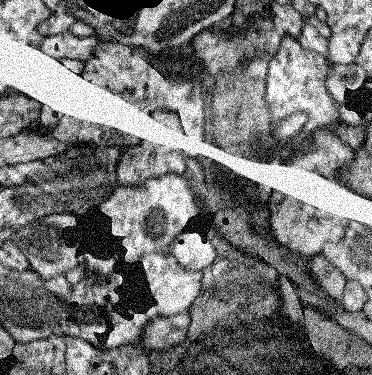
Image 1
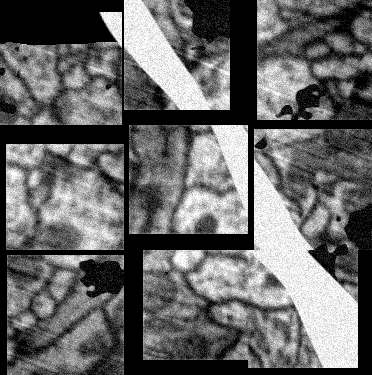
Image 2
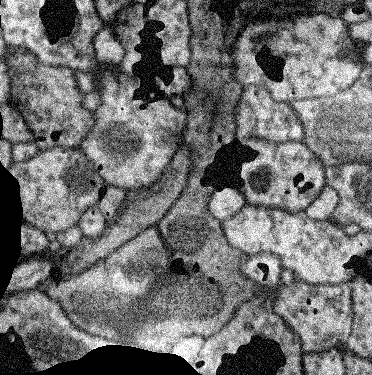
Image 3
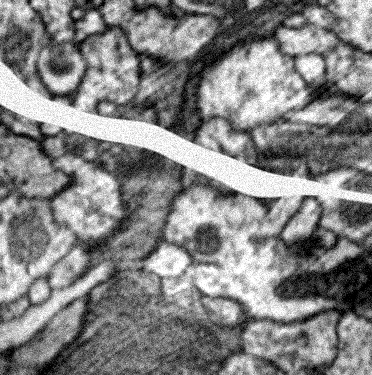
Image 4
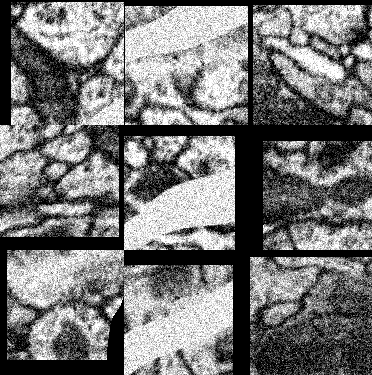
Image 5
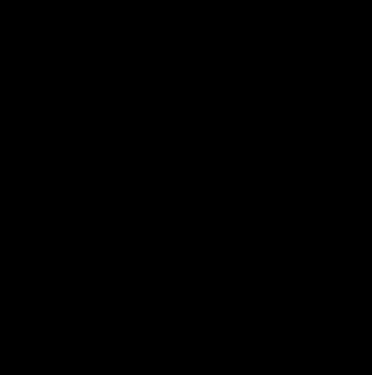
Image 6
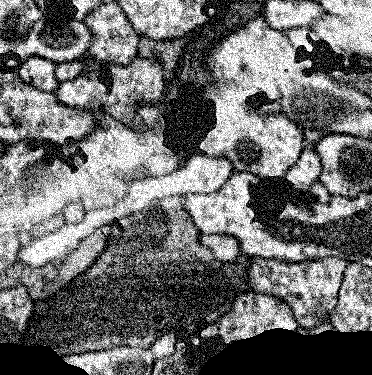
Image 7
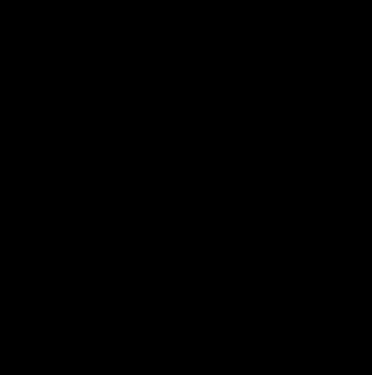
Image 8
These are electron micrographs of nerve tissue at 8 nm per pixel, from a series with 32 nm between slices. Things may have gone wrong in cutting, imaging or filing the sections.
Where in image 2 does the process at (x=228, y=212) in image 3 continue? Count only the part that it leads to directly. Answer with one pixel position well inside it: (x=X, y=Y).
(x=188, y=254)

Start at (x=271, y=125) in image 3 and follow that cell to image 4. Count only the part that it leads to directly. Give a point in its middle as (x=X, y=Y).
(x=217, y=142)

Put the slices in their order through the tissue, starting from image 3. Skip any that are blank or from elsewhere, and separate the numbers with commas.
3, 2, 1, 4, 7, 5

